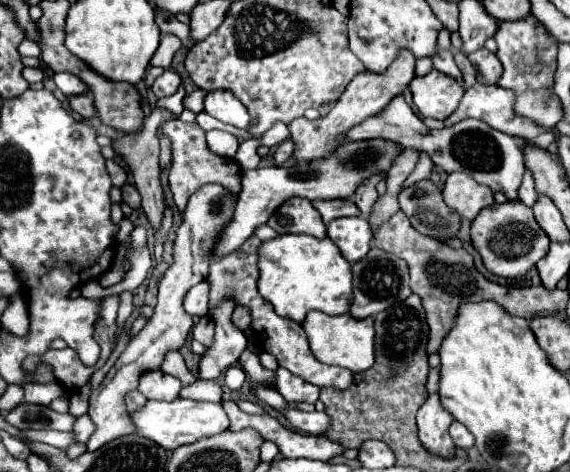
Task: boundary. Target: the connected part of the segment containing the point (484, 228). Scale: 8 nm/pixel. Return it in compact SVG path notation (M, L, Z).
M507 201L501 205L495 203L481 209L481 213L471 225L471 241L479 251L483 265L499 277L525 275L549 251L547 233L537 225L531 207L527 207L521 201Z

